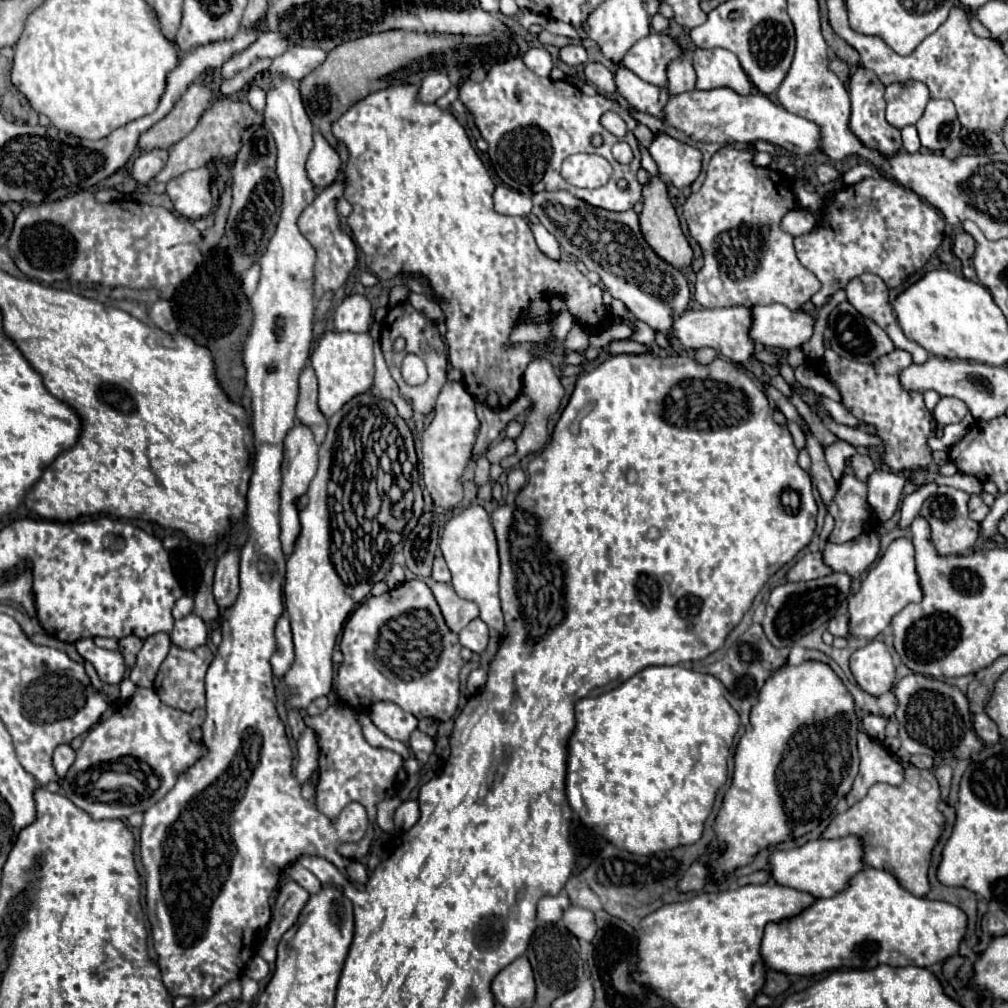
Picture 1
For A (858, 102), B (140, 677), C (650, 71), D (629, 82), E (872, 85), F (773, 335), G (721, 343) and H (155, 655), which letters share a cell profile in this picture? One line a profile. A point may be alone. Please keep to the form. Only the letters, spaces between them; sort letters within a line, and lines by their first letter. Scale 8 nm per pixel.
A E
B H
C
D
F
G

